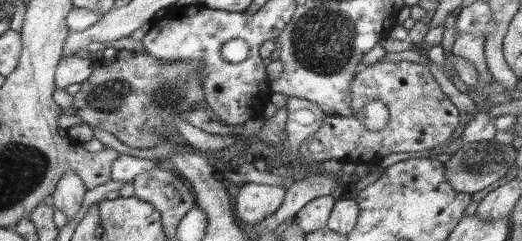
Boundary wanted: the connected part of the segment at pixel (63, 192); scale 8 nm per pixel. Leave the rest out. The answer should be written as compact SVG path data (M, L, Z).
M65 173L65 177L55 187L55 193L49 197L49 205L53 209L59 209L69 223L79 213L85 193L85 183L81 183L81 179L75 173Z

